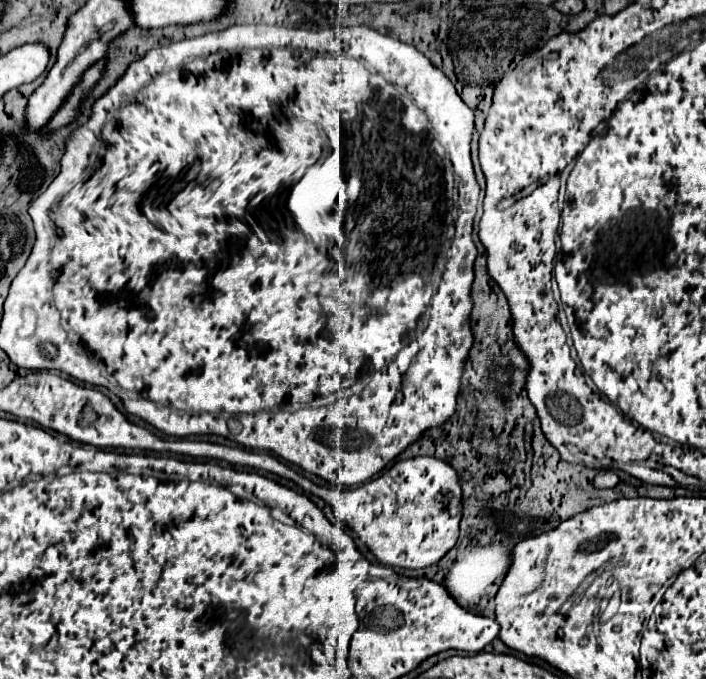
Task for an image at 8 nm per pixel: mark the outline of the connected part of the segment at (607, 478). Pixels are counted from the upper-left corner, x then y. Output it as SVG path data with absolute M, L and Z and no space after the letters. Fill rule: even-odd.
M611 469L599 471L597 477L595 477L595 487L597 487L597 489L611 489L611 487L615 487L617 483L619 483L619 477L617 477L617 473L611 471Z

